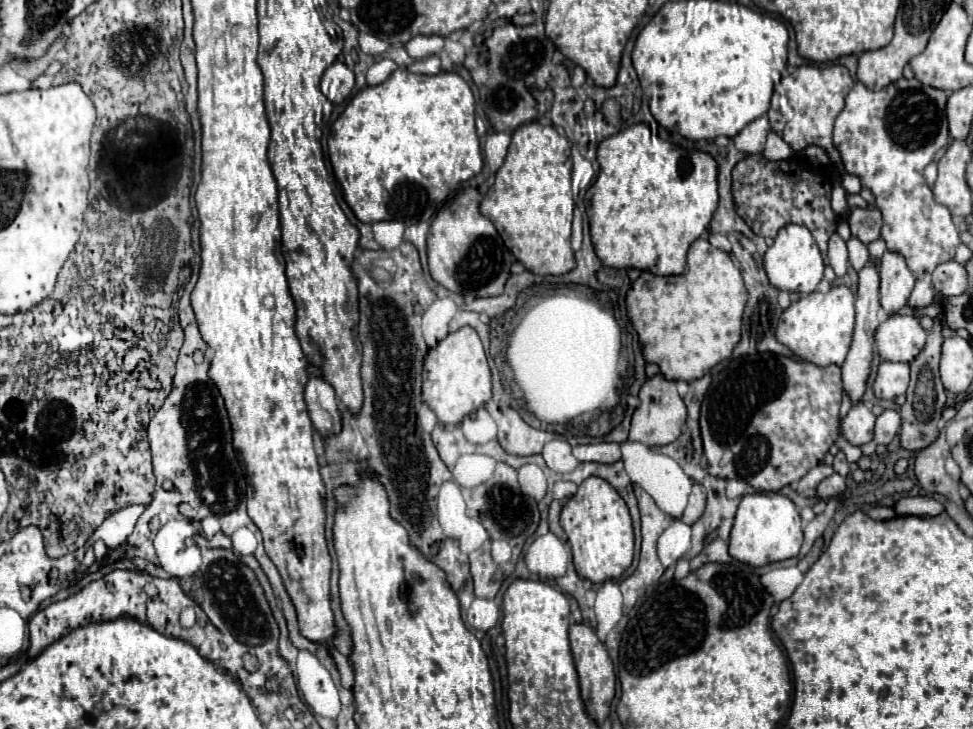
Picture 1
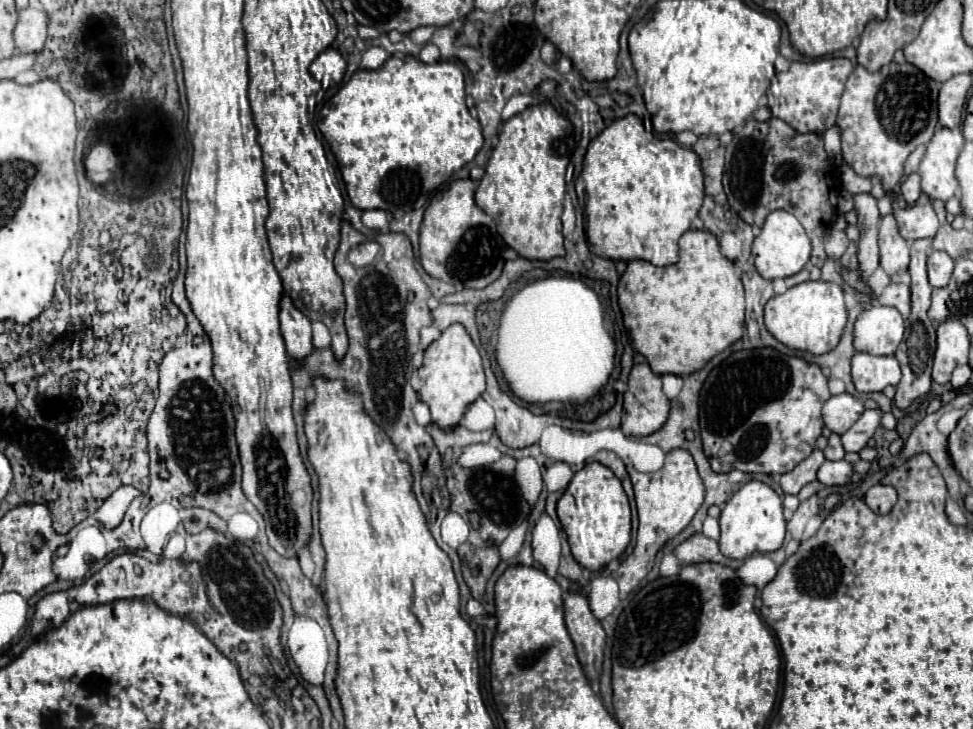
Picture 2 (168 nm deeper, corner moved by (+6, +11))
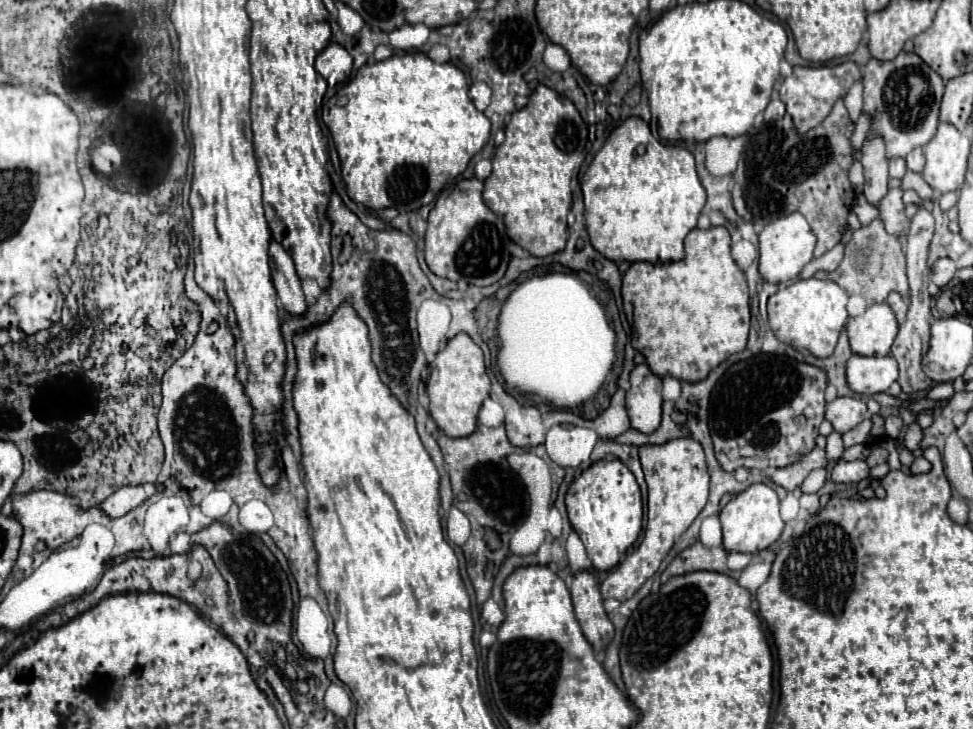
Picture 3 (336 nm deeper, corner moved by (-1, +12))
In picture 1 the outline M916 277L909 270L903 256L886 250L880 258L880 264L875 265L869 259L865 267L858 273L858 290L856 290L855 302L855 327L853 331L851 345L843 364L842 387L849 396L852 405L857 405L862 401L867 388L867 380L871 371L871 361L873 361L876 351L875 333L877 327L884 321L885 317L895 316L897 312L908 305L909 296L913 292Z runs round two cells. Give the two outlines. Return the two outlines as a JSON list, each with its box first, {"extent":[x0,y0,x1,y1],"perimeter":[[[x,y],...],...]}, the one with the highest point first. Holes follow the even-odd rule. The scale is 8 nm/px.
[{"extent":[879,250,916,317],"perimeter":[[[886,250],[880,258],[879,298],[885,317],[895,316],[908,305],[916,277],[909,270],[903,256]]]},{"extent":[840,259,885,405],"perimeter":[[[869,259],[865,267],[858,273],[858,290],[856,290],[855,302],[855,327],[853,331],[851,345],[843,364],[840,366],[842,371],[842,387],[849,396],[852,405],[857,405],[862,401],[867,388],[867,380],[871,371],[871,361],[873,361],[876,351],[875,333],[877,327],[884,321],[885,315],[882,312],[882,307],[879,298],[879,270],[878,265],[875,265]]]}]

